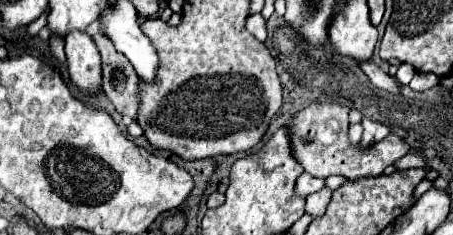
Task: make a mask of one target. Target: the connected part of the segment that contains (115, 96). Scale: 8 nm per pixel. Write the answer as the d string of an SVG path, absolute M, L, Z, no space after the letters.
M97 21L87 27L87 33L93 37L93 41L95 41L95 45L103 57L103 65L101 65L103 81L101 81L101 85L103 85L105 95L115 105L117 113L127 115L135 121L141 99L139 99L139 77L137 77L133 65L101 33Z

